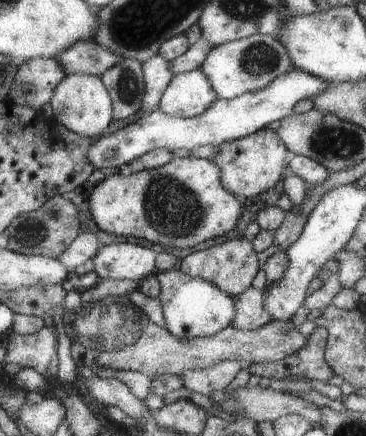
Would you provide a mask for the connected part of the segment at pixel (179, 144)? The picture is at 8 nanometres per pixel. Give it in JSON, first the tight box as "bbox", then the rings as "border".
{"bbox":[88,68,332,169],"border":[[[292,68],[292,71],[272,80],[268,87],[256,92],[240,94],[236,98],[217,99],[210,108],[192,118],[176,118],[156,109],[140,120],[131,120],[131,123],[122,130],[98,138],[98,142],[88,150],[88,160],[95,165],[96,169],[119,169],[120,166],[129,164],[139,156],[157,148],[167,148],[171,151],[176,148],[186,148],[191,151],[206,144],[219,146],[228,141],[250,136],[266,128],[271,122],[290,116],[293,107],[300,100],[316,100],[316,96],[320,96],[330,86],[332,82],[320,76]]]}

